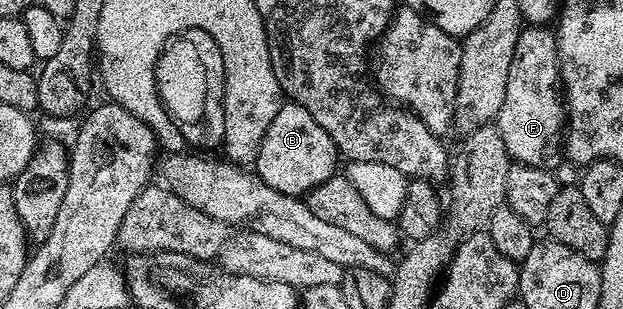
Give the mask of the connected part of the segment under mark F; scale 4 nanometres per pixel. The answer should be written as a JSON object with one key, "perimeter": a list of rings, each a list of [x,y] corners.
{"perimeter":[[[527,24],[517,36],[517,48],[513,48],[509,80],[505,84],[505,100],[501,100],[501,112],[493,120],[493,125],[501,132],[501,140],[505,140],[505,148],[512,163],[554,171],[559,154],[561,158],[565,91],[559,77],[556,31],[547,29],[551,28]]]}

